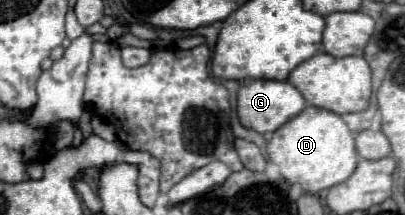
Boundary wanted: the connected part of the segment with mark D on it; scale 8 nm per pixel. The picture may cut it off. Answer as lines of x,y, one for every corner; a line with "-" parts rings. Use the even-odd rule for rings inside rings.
307,106
301,114
275,130
267,144
267,156
279,166
281,176
287,182
299,184
309,194
317,194
345,182
359,164
359,156
355,152
355,134
339,114
317,106

